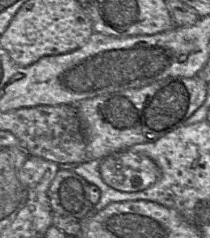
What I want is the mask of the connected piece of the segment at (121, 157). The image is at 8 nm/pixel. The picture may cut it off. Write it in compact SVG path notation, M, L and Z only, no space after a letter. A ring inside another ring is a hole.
M128 149L103 158L99 171L108 186L122 192L143 191L154 184L161 174L151 158Z

